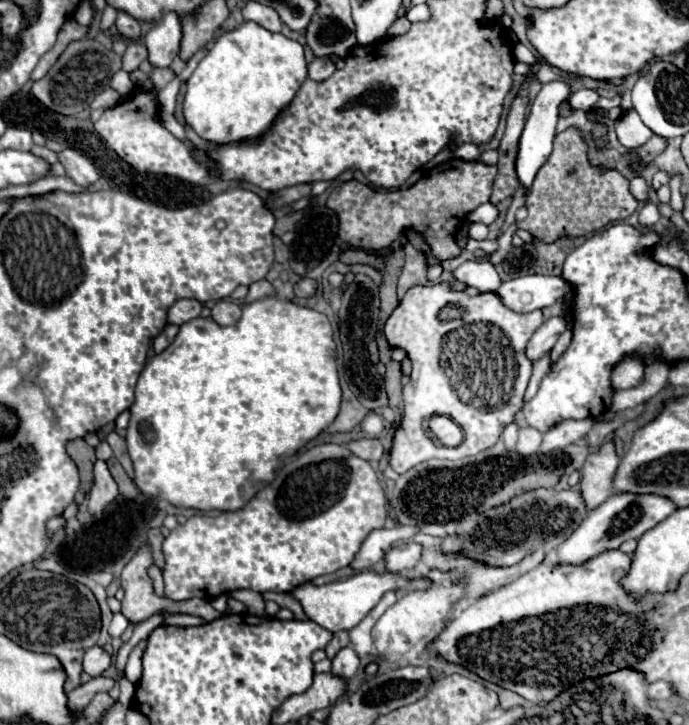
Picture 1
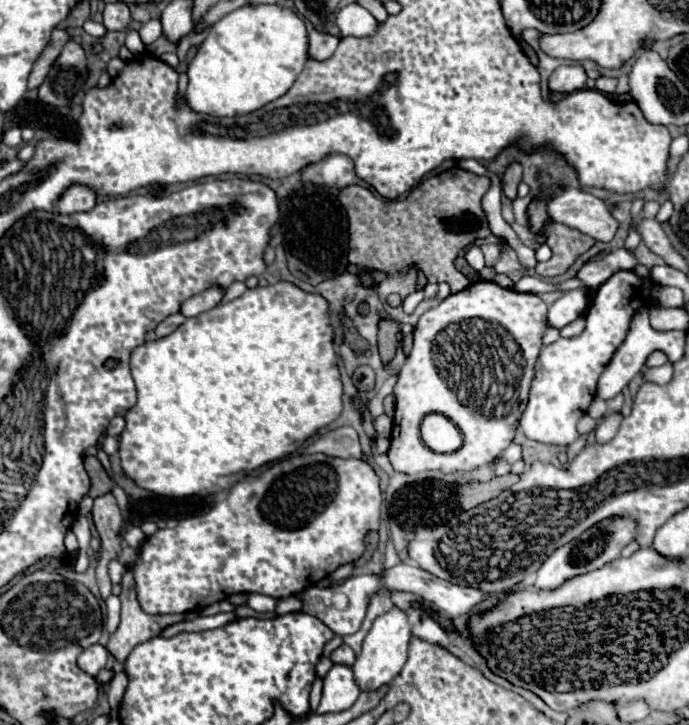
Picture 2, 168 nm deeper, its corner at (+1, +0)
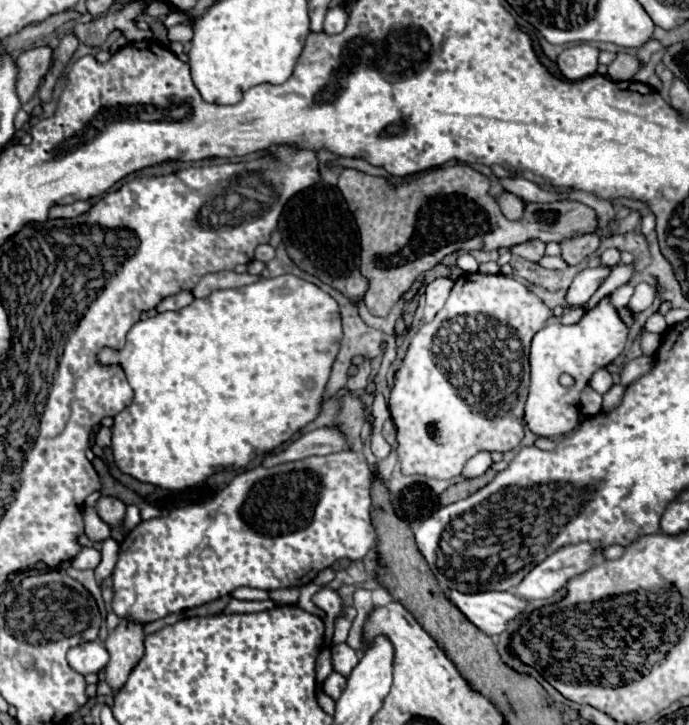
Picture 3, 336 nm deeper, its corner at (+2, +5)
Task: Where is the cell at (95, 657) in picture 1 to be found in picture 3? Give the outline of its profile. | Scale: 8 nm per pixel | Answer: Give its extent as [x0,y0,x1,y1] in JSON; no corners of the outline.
[66,640,108,674]

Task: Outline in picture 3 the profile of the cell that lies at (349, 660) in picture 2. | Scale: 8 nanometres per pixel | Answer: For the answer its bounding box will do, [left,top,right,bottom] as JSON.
[332,644,358,676]

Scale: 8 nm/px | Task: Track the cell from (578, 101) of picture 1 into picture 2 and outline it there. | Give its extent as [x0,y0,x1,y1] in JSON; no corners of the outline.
[595,77,617,95]

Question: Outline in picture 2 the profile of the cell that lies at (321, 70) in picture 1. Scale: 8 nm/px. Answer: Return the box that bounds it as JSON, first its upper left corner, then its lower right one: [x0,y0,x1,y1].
[309,31,339,61]

